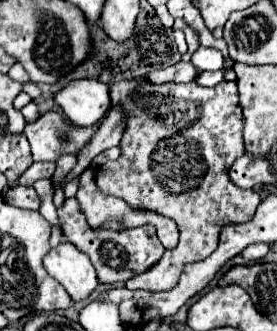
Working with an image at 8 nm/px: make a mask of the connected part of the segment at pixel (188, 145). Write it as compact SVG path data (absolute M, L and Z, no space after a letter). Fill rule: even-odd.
M123 79L123 81L109 83L109 95L111 95L109 111L113 107L121 107L121 111L127 117L127 129L143 129L143 135L135 131L127 133L127 163L111 161L101 165L95 175L97 187L105 195L113 195L127 201L131 207L151 209L171 217L181 231L181 239L175 249L167 249L163 253L163 259L159 259L159 263L151 267L151 271L143 271L131 277L125 286L128 289L145 289L153 293L169 291L177 285L179 273L185 263L201 261L207 255L211 255L211 251L215 251L219 241L219 231L223 225L249 221L261 201L259 193L239 189L229 179L229 167L237 157L245 153L243 123L239 113L239 91L233 81L221 81L215 87L207 89L207 87L199 87L195 81L155 85L149 79L131 79L131 81ZM179 101L193 105L193 109L197 105L197 113L181 113L181 107L177 107Z

